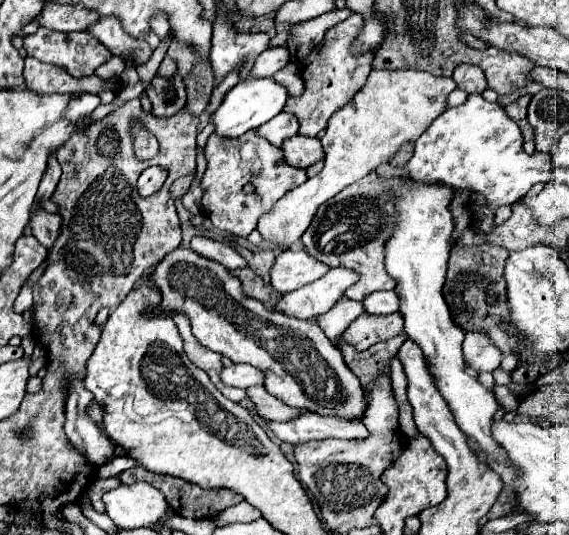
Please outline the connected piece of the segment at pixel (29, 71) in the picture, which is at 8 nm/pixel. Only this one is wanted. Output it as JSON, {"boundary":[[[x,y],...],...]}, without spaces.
{"boundary":[[[27,57],[25,59],[25,85],[29,91],[37,93],[37,95],[53,95],[53,93],[97,93],[101,91],[105,85],[109,85],[113,91],[117,87],[117,77],[111,79],[109,83],[101,81],[99,77],[91,75],[91,77],[83,77],[83,79],[75,79],[71,77],[65,67],[57,67],[51,63],[43,63],[37,61],[35,57]]]}

